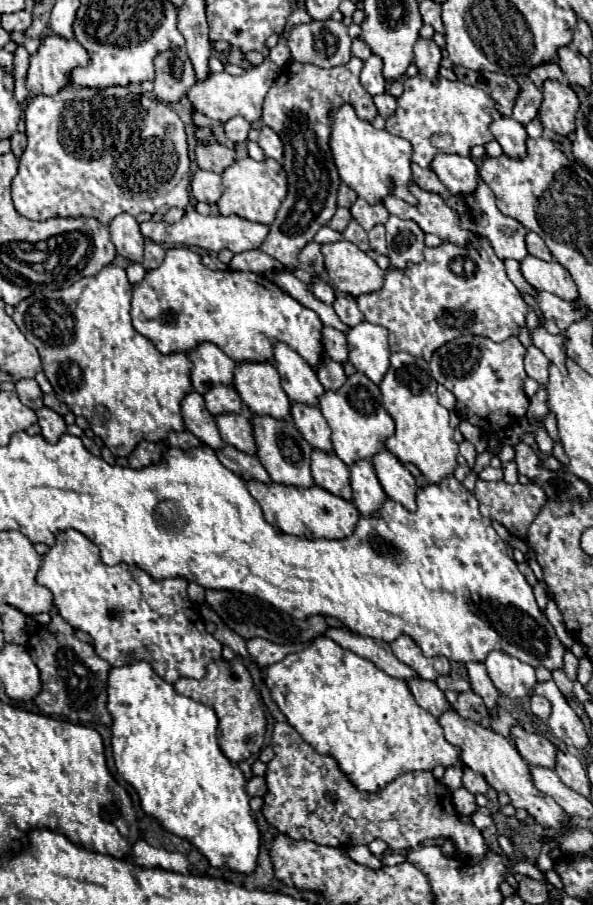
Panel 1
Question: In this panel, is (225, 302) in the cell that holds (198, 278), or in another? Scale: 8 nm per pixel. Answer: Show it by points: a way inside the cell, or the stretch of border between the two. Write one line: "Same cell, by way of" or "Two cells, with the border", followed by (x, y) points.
Same cell, by way of (207, 293)

